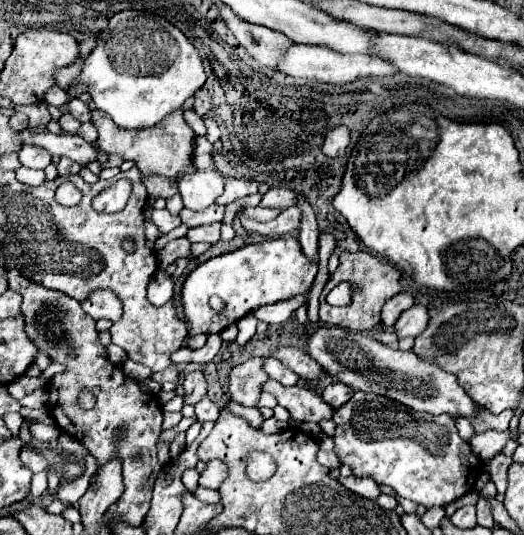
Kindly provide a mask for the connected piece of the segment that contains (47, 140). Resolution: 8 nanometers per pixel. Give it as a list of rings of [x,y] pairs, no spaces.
[[[28,129],[20,131],[20,135],[22,135],[22,143],[34,143],[38,147],[44,147],[50,151],[50,155],[70,157],[82,167],[98,161],[98,147],[94,147],[94,143],[88,143],[78,135],[54,135],[48,131],[40,135],[32,135]]]

